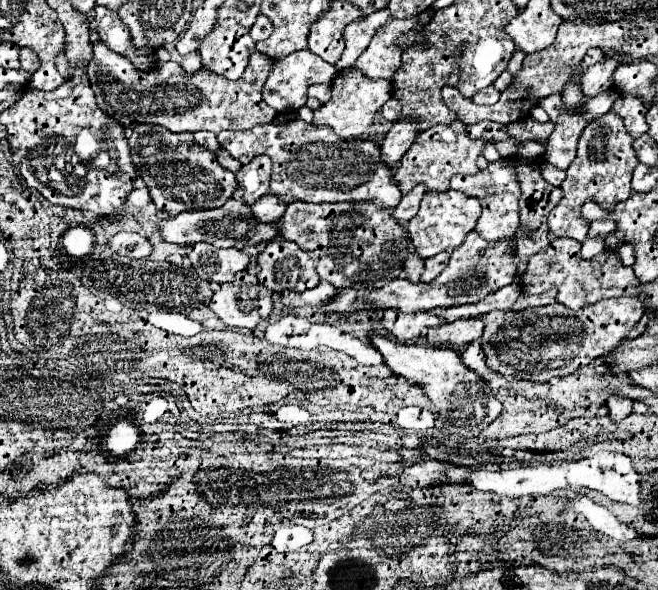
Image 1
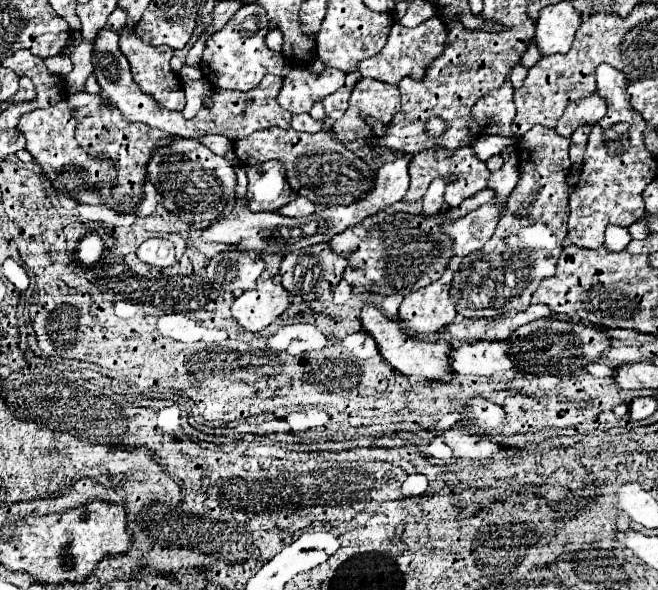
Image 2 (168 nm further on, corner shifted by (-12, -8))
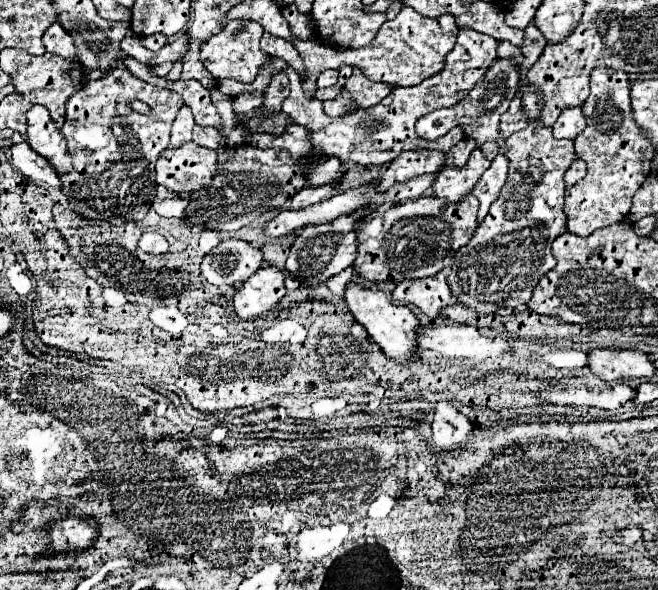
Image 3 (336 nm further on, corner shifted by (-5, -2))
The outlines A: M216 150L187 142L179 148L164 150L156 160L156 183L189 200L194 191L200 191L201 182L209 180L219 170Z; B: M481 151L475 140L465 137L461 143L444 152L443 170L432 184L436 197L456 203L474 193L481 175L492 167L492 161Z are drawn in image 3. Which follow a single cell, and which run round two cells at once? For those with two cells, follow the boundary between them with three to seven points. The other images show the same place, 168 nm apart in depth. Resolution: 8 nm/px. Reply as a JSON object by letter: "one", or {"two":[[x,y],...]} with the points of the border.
{"A":"one","B":{"two":[[477,148],[462,165],[444,167]]}}

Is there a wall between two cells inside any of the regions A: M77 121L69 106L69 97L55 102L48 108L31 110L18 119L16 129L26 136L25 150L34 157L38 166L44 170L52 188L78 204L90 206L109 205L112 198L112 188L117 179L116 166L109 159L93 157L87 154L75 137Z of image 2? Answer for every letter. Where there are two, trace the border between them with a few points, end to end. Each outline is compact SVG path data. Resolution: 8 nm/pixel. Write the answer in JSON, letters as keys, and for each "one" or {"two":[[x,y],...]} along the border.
{"A":"one"}

